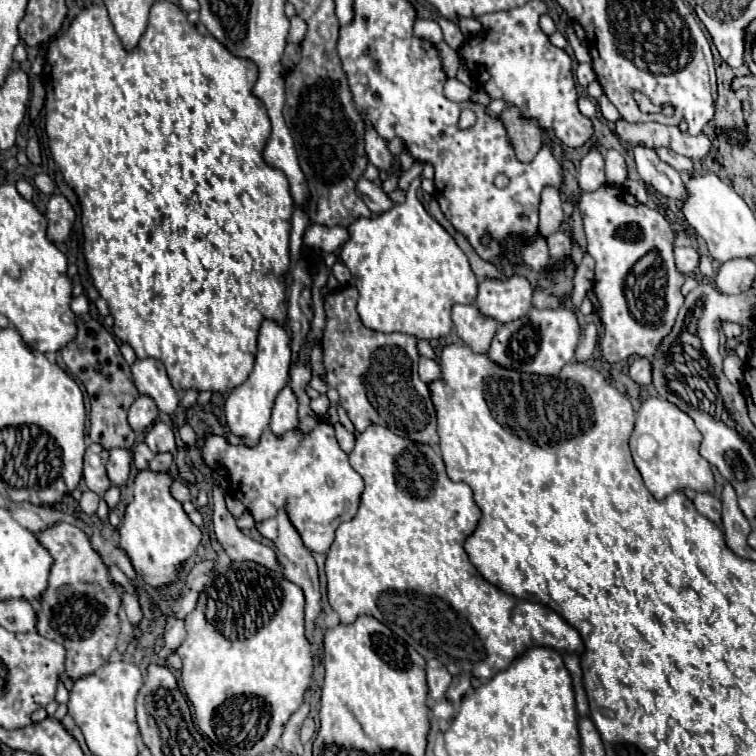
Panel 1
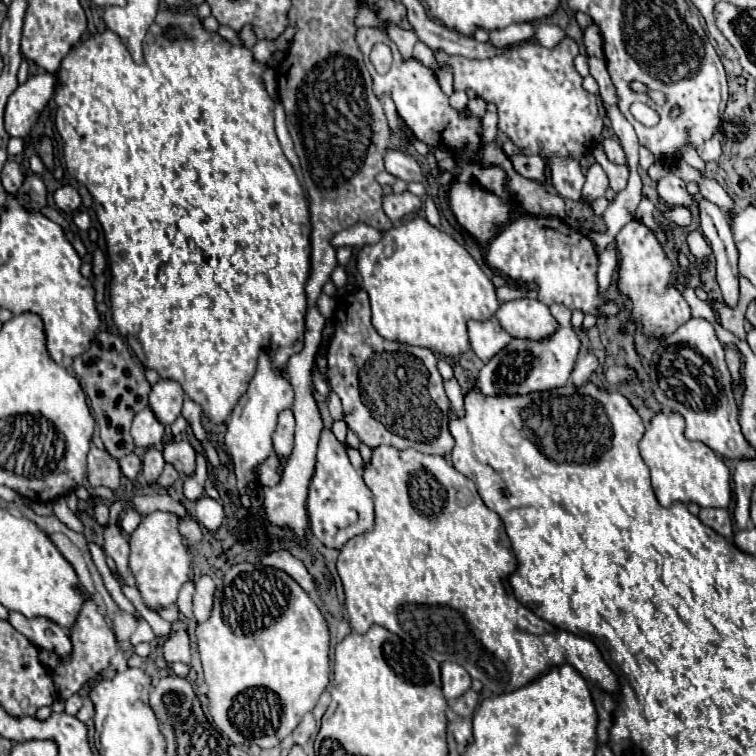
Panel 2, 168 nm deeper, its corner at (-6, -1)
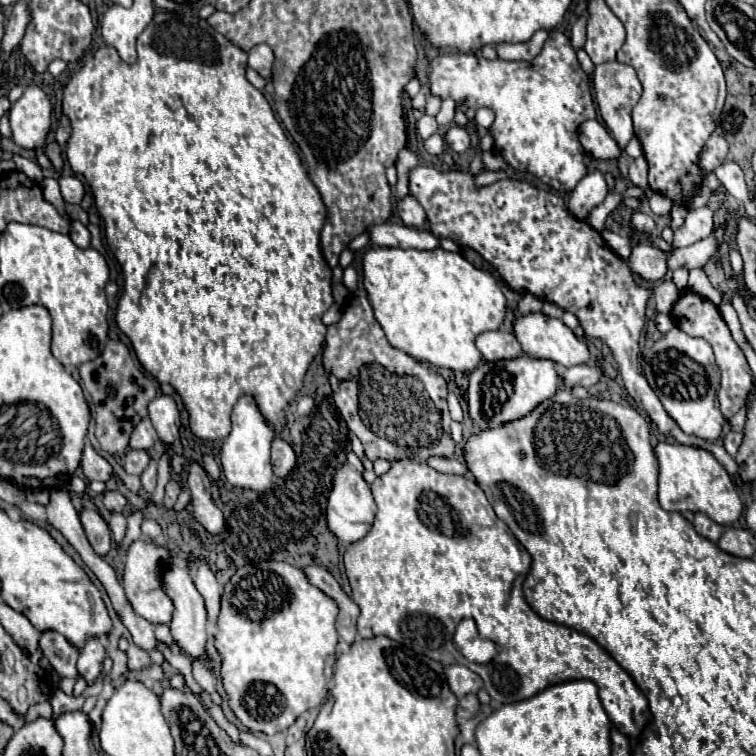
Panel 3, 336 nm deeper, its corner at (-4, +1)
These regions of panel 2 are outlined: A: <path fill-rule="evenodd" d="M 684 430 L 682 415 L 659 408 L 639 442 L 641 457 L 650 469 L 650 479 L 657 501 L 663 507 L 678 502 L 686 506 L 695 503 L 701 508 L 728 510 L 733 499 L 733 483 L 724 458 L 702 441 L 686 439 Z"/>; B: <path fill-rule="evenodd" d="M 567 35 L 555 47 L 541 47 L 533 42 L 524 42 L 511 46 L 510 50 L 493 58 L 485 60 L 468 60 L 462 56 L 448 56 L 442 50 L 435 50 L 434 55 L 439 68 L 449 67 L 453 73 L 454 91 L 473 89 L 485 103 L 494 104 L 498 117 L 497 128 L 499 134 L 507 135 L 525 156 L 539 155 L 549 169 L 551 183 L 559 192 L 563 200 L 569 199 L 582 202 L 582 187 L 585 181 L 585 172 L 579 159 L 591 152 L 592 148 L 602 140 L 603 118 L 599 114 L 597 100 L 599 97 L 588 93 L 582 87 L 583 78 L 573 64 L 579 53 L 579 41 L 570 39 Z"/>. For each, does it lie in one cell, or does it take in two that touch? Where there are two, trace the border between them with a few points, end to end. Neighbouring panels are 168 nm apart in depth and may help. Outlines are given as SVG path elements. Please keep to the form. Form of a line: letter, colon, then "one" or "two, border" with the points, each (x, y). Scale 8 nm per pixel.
A: one
B: one

